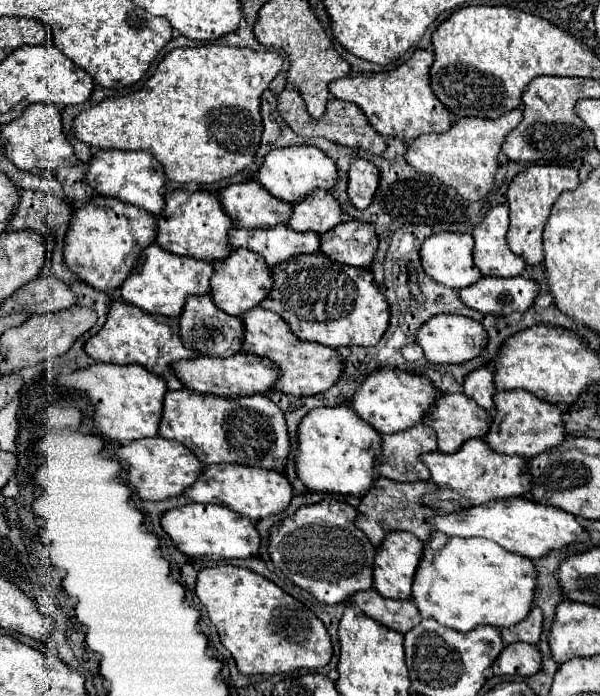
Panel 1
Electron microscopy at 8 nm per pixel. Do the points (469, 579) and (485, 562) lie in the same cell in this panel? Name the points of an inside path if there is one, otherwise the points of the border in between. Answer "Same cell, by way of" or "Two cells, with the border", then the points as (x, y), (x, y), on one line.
Same cell, by way of (475, 572)

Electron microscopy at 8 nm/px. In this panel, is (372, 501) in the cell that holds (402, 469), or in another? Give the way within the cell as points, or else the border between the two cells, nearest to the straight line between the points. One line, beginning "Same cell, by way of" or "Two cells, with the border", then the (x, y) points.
Two cells, with the border (377, 476), (390, 478), (391, 480), (396, 480), (400, 483), (427, 481), (428, 479), (430, 479)

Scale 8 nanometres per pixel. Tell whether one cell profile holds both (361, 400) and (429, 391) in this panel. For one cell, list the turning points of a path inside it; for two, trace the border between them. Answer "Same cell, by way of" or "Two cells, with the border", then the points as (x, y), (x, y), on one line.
Same cell, by way of (364, 400), (387, 390), (415, 396)

